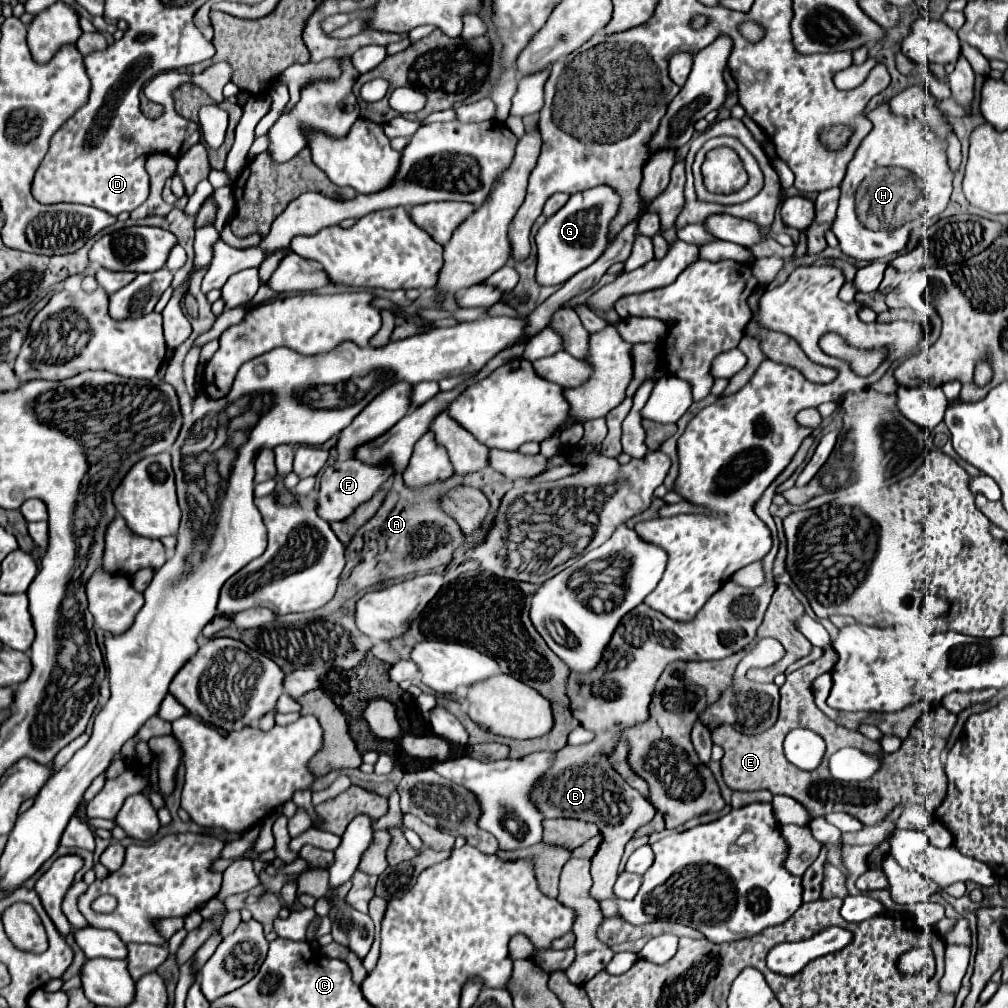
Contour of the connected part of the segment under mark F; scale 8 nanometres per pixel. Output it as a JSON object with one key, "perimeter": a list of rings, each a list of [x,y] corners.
{"perimeter":[[[358,458],[348,460],[336,460],[336,464],[328,466],[320,478],[320,488],[318,488],[318,506],[316,512],[328,522],[342,522],[348,516],[354,514],[354,510],[370,500],[376,490],[390,478],[392,470],[388,466],[366,466]]]}

